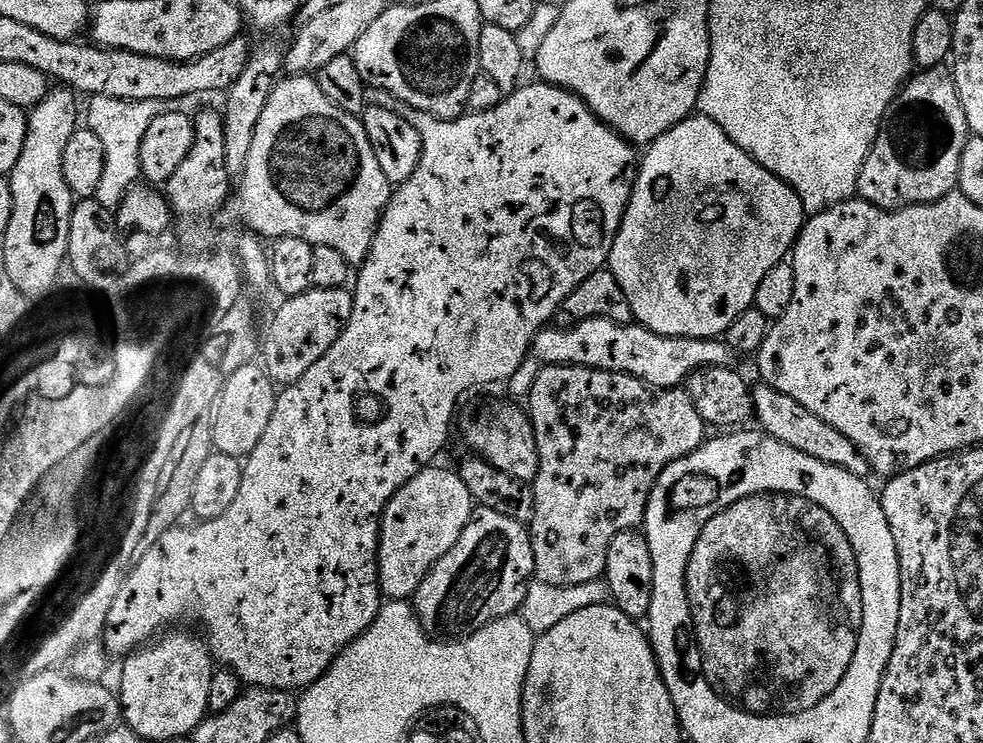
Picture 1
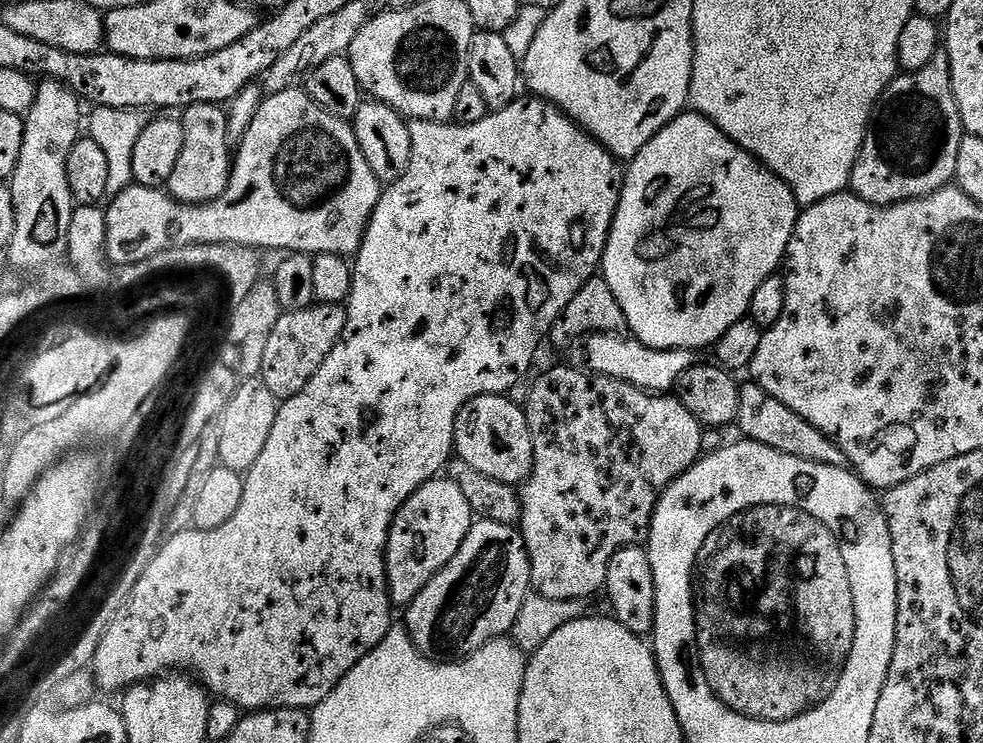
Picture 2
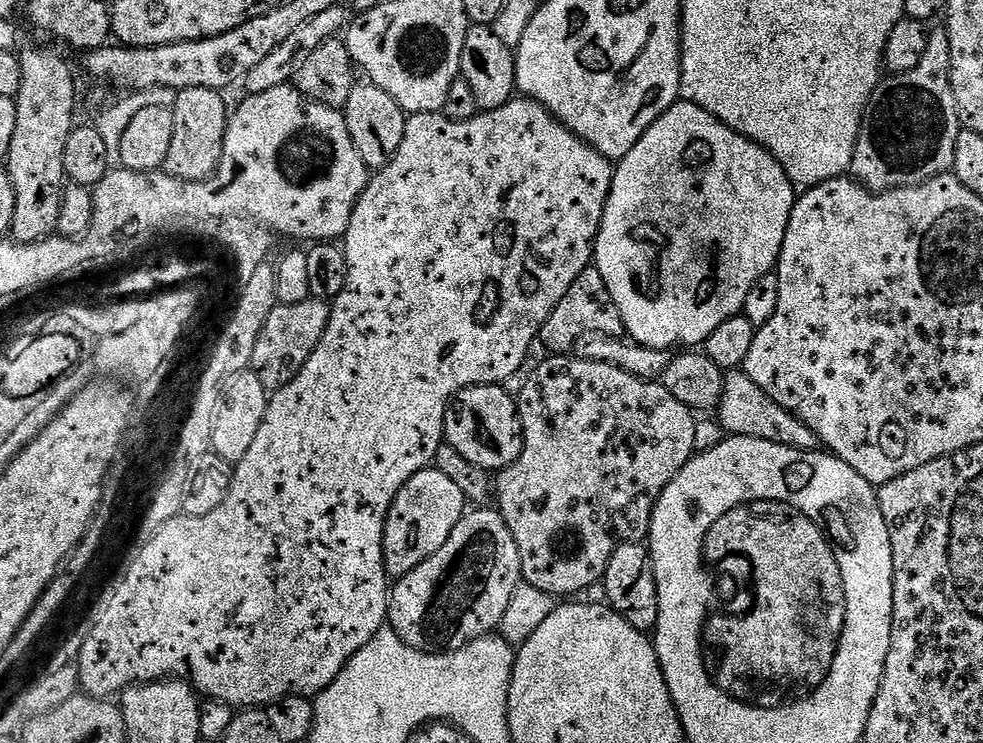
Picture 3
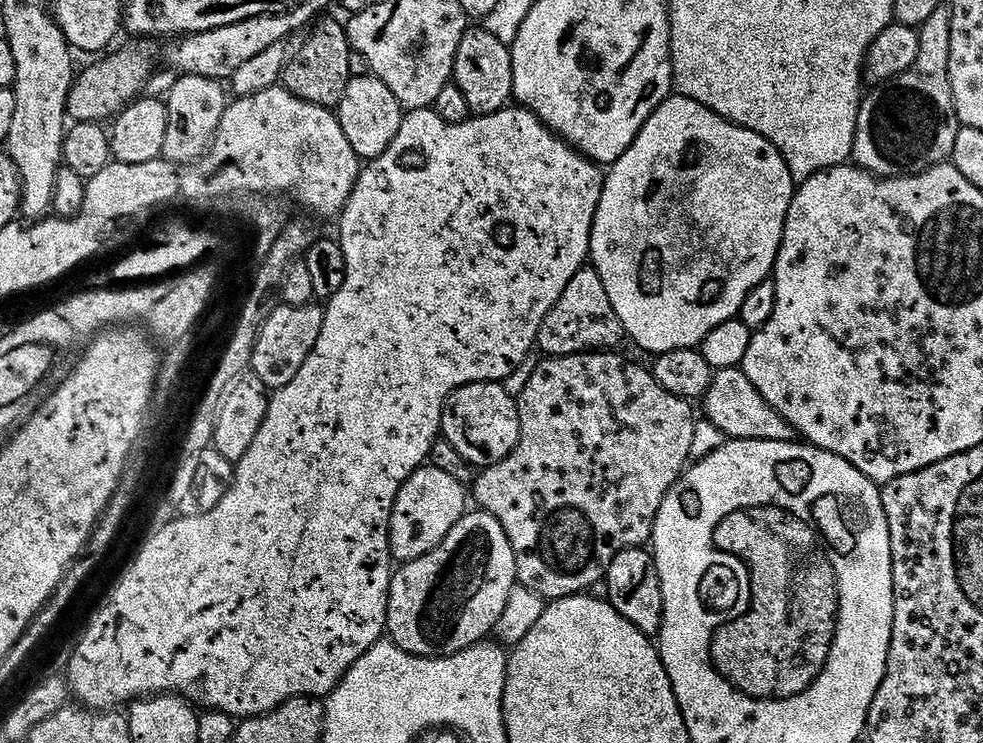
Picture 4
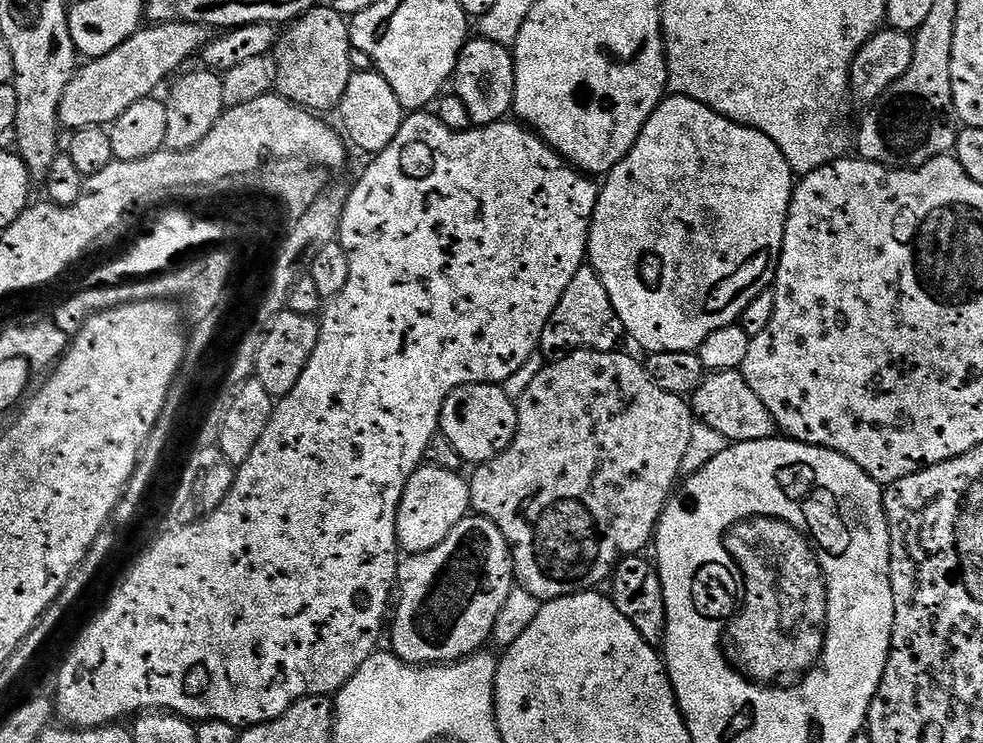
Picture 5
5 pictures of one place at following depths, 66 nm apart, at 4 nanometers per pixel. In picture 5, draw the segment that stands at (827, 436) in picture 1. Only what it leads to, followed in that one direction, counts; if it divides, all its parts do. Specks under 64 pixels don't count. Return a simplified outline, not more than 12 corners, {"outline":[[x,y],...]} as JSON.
{"outline":[[743,371],[705,375],[699,423],[734,444],[778,432]]}

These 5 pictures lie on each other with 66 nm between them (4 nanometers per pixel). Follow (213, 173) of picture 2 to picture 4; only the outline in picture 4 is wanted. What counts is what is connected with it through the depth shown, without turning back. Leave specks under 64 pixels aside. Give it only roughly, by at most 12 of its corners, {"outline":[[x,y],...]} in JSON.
{"outline":[[181,75],[166,95],[163,159],[212,148],[228,105],[219,80]]}

